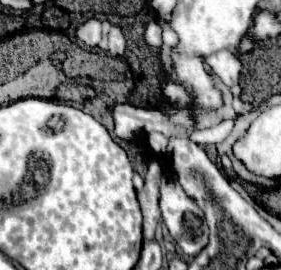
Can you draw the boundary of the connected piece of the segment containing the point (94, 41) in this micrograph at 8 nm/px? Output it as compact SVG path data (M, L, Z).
M90 18L90 20L86 20L84 24L80 24L80 26L74 30L74 38L78 38L80 42L84 42L86 46L98 46L98 42L100 42L100 38L102 38L100 20Z

